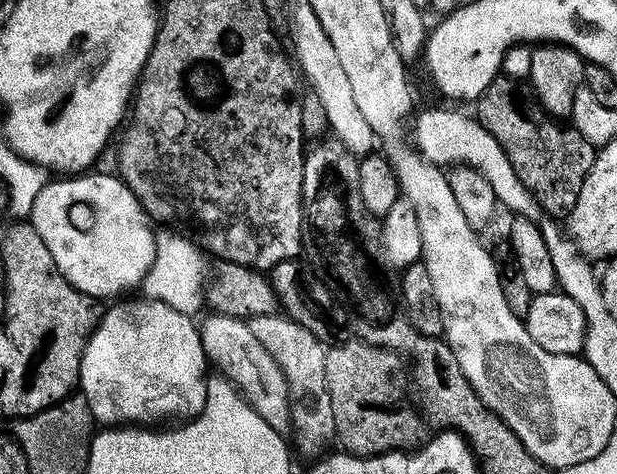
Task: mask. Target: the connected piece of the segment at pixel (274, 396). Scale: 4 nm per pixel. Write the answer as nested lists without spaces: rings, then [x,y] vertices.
[[[209,315],[209,318],[199,325],[201,331],[201,342],[205,348],[206,358],[218,365],[220,372],[228,377],[241,393],[246,401],[275,432],[282,435],[288,434],[291,429],[289,419],[289,384],[275,359],[251,335],[251,327],[248,320],[239,317],[222,317],[220,315]]]

